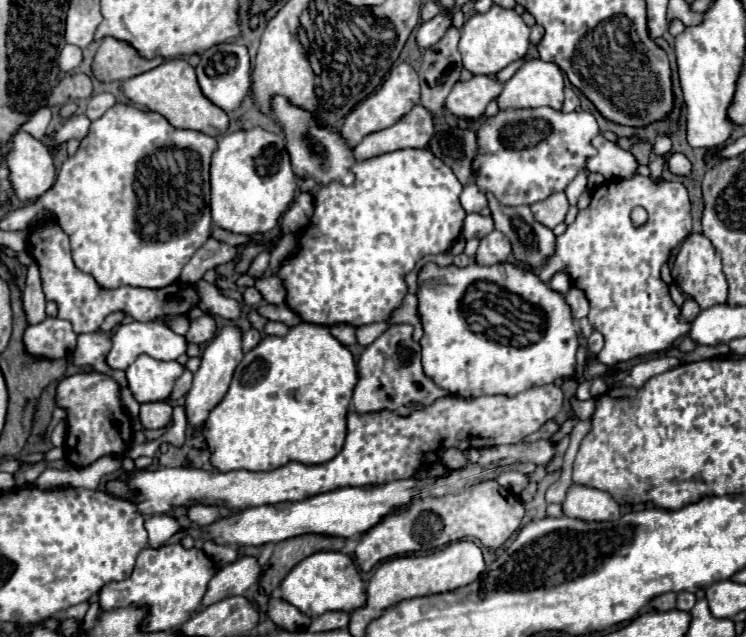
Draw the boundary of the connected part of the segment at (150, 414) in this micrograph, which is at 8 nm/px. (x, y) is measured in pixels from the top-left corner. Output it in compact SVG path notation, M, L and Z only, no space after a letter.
M144 402L140 404L140 420L144 428L156 430L170 422L172 406L168 402Z

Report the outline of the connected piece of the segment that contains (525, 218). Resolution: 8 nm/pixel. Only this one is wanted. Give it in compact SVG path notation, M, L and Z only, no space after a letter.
M486 192L486 198L496 230L504 232L512 242L516 262L530 268L542 266L552 254L552 244L556 240L552 230L544 228L544 224L532 216L530 206L506 206L498 202L492 192Z

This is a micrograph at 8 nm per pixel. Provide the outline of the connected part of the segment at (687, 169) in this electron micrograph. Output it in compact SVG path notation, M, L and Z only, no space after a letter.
M672 152L666 160L668 170L676 176L690 176L692 174L692 162L682 152Z

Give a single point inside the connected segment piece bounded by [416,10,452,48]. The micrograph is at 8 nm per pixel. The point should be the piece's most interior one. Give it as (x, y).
(430, 32)

